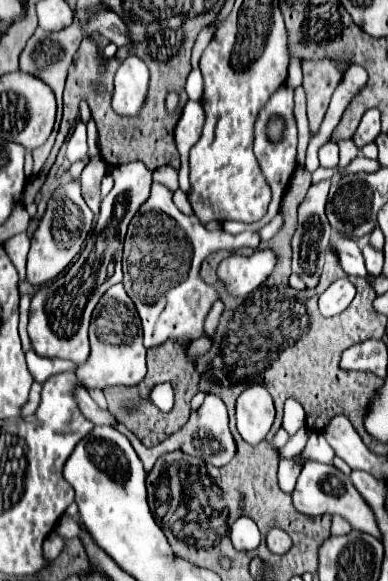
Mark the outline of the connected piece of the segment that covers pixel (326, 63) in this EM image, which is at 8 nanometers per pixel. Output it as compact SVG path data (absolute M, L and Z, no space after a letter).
M329 57L303 63L303 89L307 95L307 117L313 135L319 131L331 95L345 75L343 69L339 69L337 65L339 63Z

